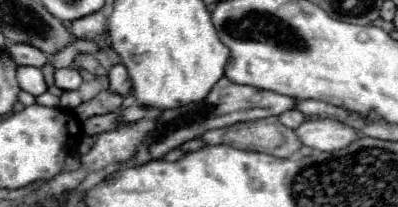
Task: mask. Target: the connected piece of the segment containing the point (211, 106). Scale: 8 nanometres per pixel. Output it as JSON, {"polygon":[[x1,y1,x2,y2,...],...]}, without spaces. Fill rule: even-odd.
{"polygon":[[220,78,202,102,188,104,188,108,178,106,178,108,162,110,156,120,156,128,146,136,146,140,142,144,138,144,138,148,132,156,132,162,146,164,152,160,160,160,170,150,182,146,188,140,202,136,208,130,226,128,226,126,232,126,238,122,250,122,250,120,260,120,260,118,268,118,268,116,280,116,282,112,292,110,294,106,296,106,296,98,282,96,282,94,276,94,270,90,258,90,254,86,240,86,226,78]]}

